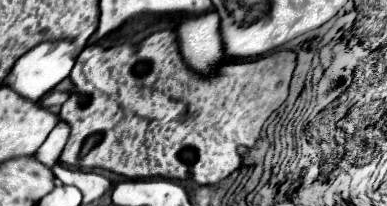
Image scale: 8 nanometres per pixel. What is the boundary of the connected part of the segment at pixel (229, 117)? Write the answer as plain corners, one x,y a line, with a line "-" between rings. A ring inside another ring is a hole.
174,30
154,32
138,48
132,48
130,44
120,44
112,48
102,48
98,44
86,46
70,72
76,94
72,94
60,108
60,118
66,120
72,128
70,140
60,156
60,164
88,170
102,168
132,180
184,180
186,162
192,162
190,170
194,182
202,186
218,184
242,166
238,146
256,146
256,142
260,140
262,124
288,98
290,78
292,74
272,74
272,70
268,70
268,56
248,62
234,62
224,66
224,70
218,72
218,76
214,78
200,78
198,72
192,72
180,56
180,44
-
172,100
184,102
186,114
182,118
170,116
-
86,142
92,142
92,148
80,158
82,146

